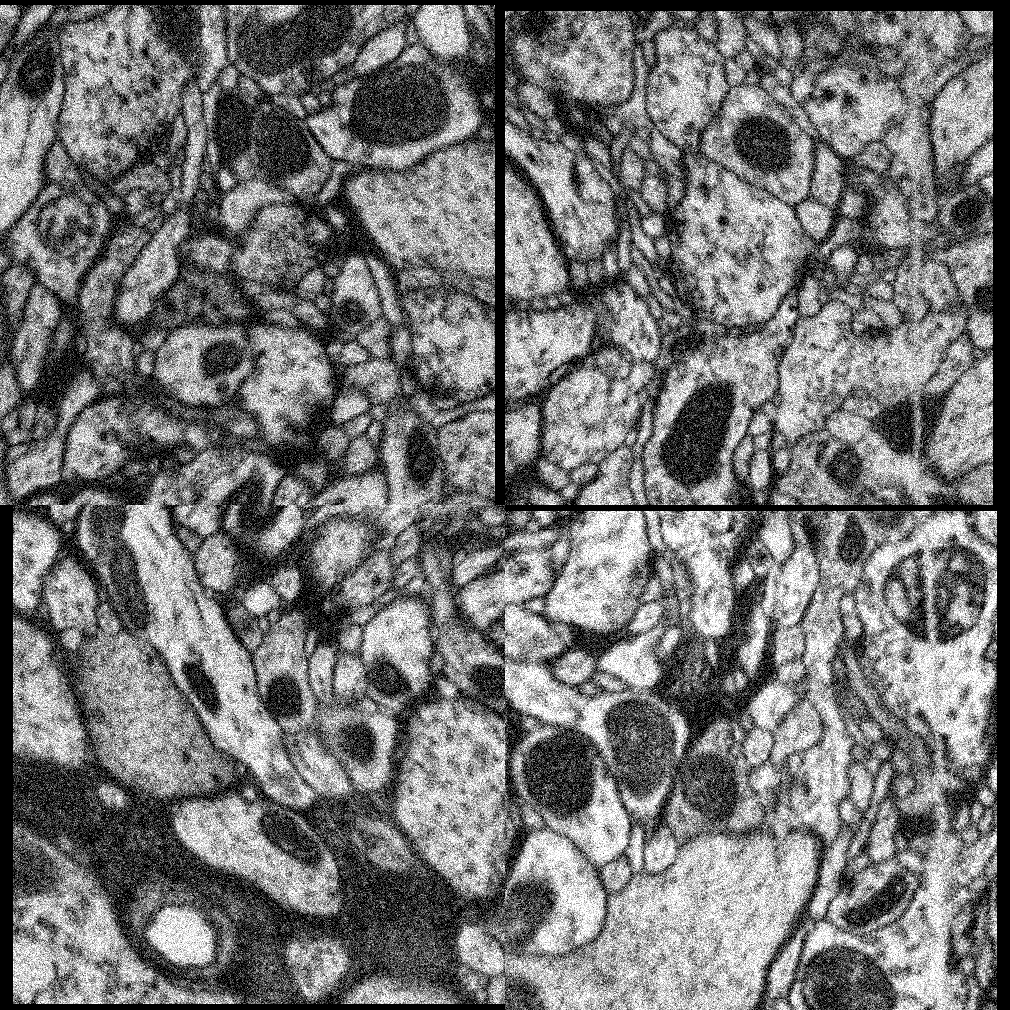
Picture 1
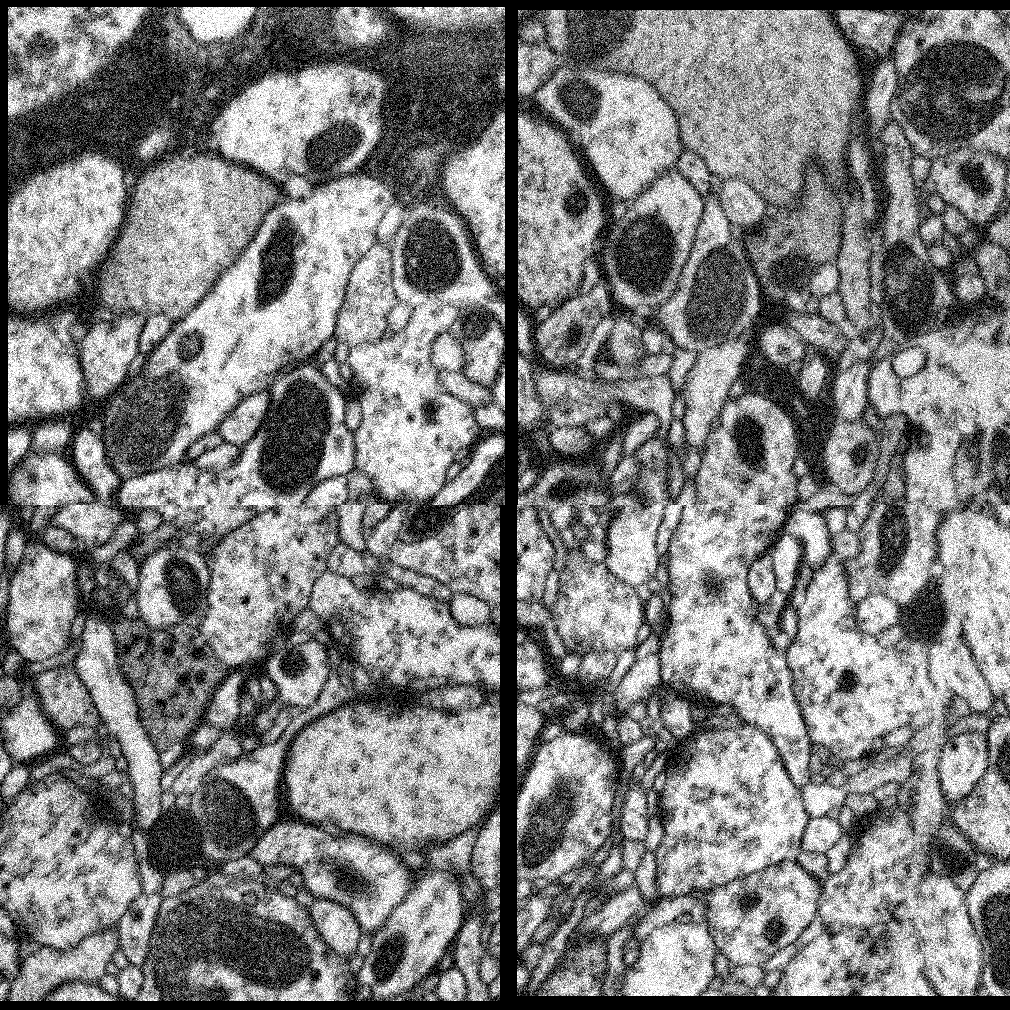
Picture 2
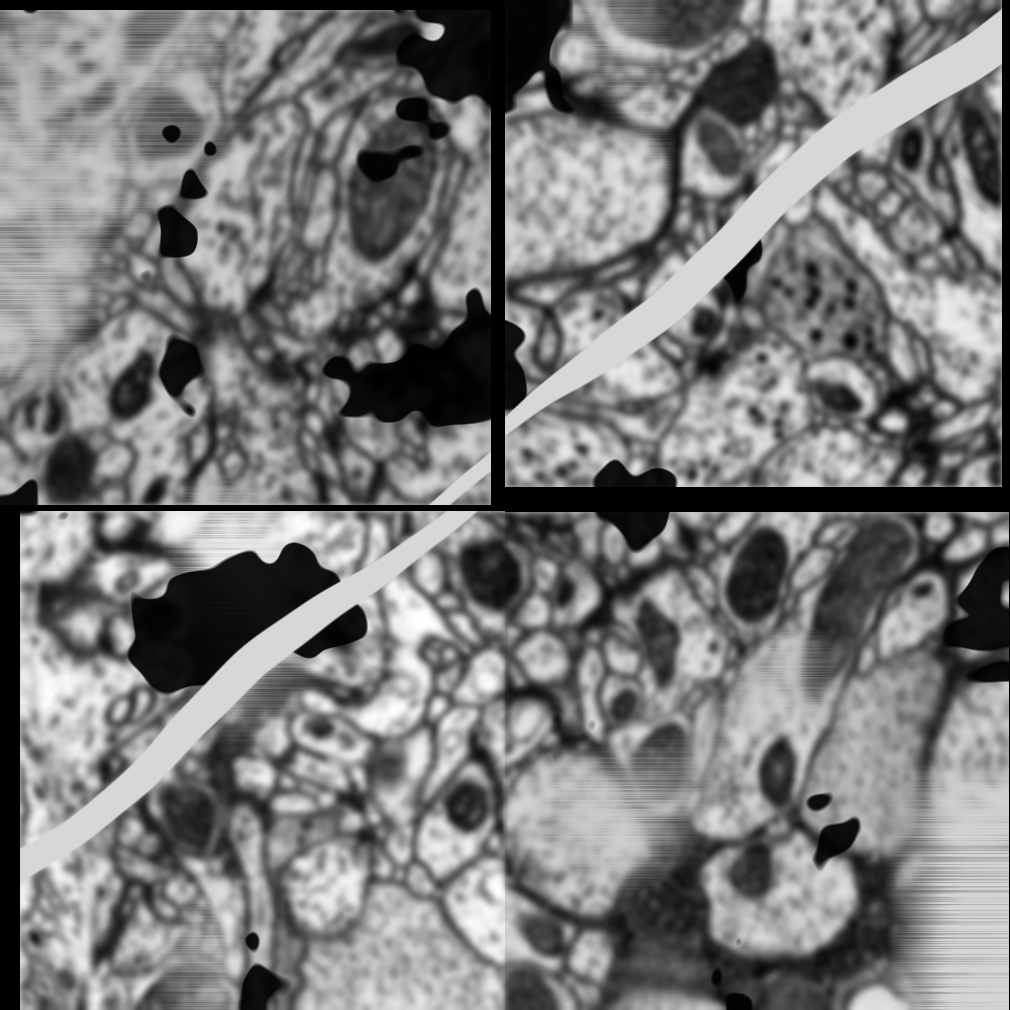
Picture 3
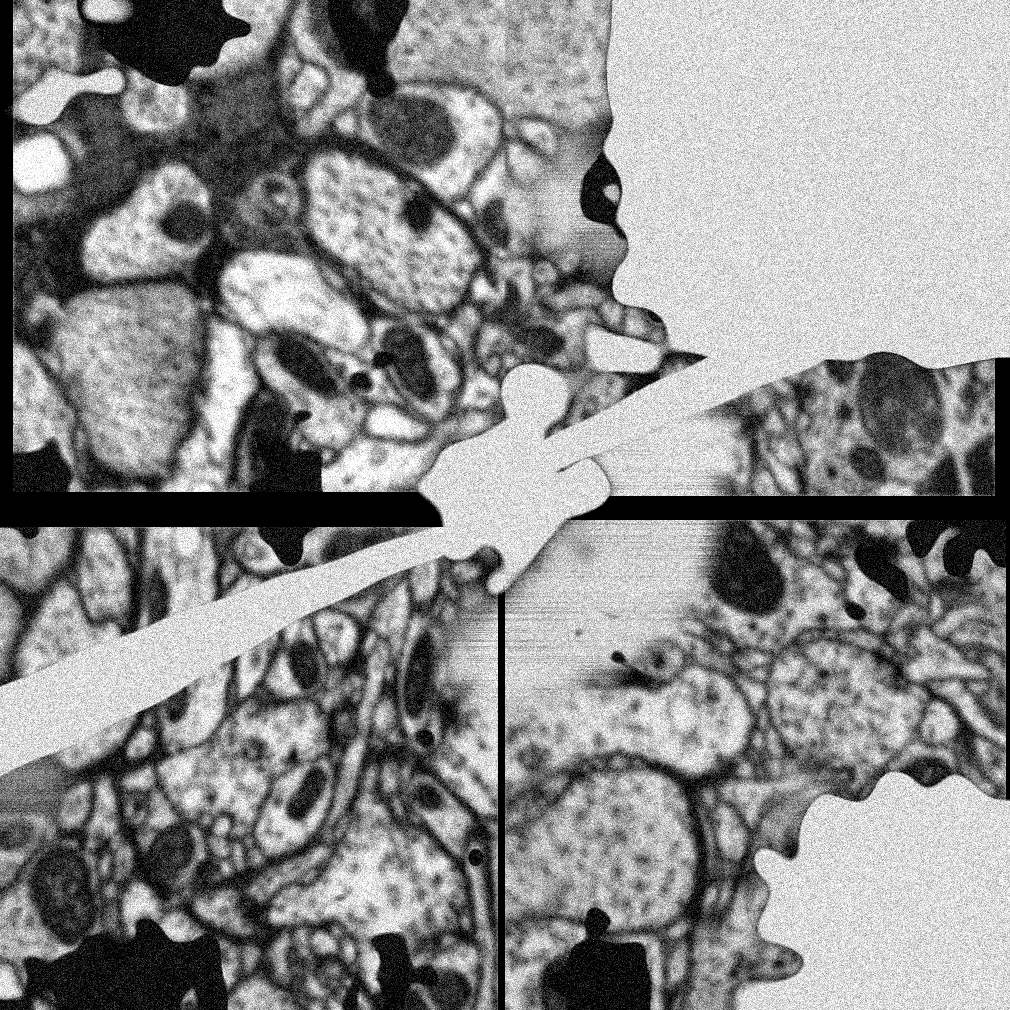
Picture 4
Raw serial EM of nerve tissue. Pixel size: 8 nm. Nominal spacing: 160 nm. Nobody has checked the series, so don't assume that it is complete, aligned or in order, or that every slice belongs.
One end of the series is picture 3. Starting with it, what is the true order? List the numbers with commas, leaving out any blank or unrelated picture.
3, 2, 1, 4

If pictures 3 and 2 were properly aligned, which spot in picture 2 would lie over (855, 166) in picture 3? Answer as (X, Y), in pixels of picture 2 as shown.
(94, 771)

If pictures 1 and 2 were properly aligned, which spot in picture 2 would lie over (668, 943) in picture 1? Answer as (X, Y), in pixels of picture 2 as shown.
(756, 124)

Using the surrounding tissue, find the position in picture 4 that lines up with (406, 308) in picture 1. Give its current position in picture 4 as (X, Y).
(461, 781)

